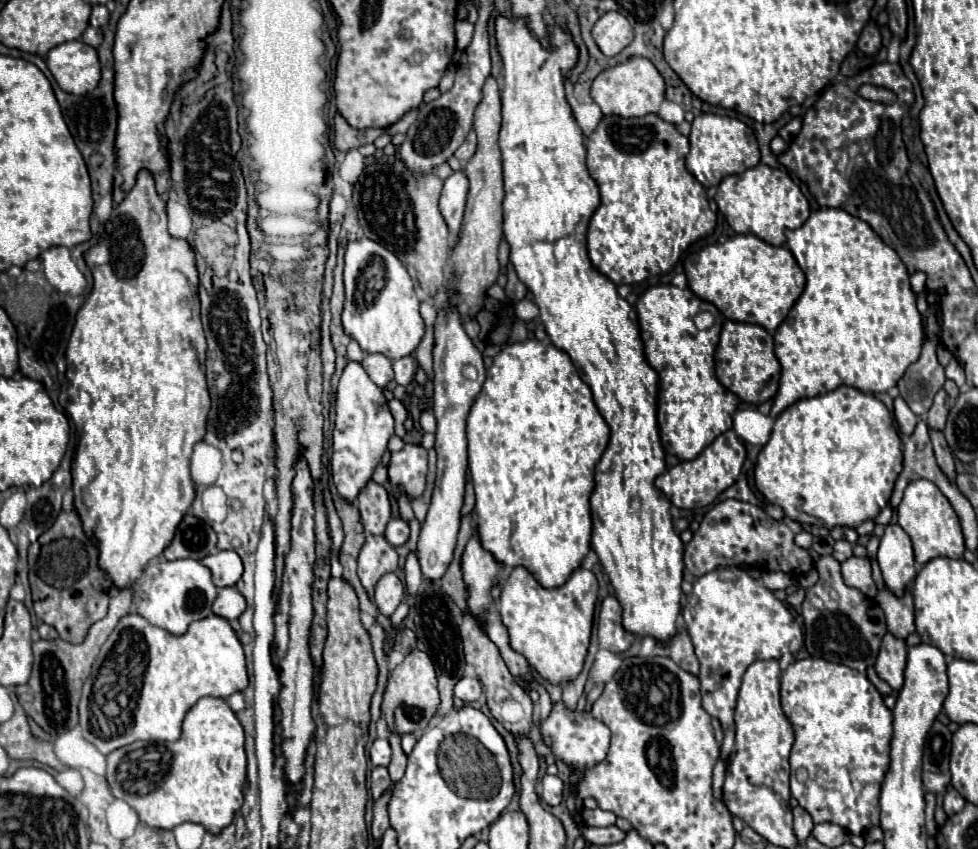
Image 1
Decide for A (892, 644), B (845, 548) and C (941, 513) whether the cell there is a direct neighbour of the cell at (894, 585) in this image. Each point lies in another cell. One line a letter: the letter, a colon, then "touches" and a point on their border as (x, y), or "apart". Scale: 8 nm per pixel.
A: apart
B: apart
C: touches (910, 540)

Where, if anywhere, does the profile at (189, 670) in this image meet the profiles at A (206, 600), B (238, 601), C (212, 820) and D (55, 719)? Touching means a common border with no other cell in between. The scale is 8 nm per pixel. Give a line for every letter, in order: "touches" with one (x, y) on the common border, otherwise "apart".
A: touches (167, 629)
B: touches (221, 616)
C: touches (181, 726)
D: touches (107, 637)

